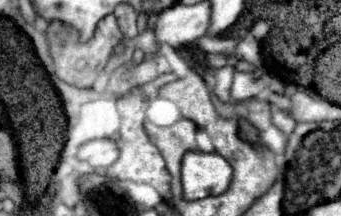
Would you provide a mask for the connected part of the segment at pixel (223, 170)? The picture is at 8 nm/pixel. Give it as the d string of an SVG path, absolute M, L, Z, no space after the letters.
M187 152L183 156L183 196L185 200L201 200L205 196L219 196L219 192L227 190L231 184L231 164L223 160L219 154L203 154L203 152Z

